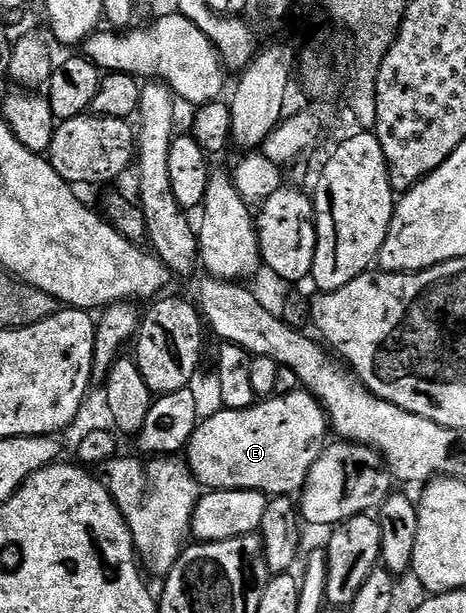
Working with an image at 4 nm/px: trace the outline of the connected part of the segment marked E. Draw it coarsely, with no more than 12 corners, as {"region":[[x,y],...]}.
{"region":[[298,388],[189,440],[206,491],[304,490],[331,427]]}

